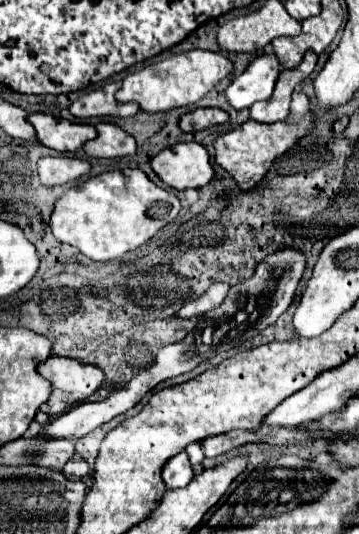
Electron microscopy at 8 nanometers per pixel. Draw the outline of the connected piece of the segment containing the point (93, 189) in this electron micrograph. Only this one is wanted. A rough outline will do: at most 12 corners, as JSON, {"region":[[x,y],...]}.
{"region":[[137,168],[69,188],[49,226],[105,262],[181,210]]}

